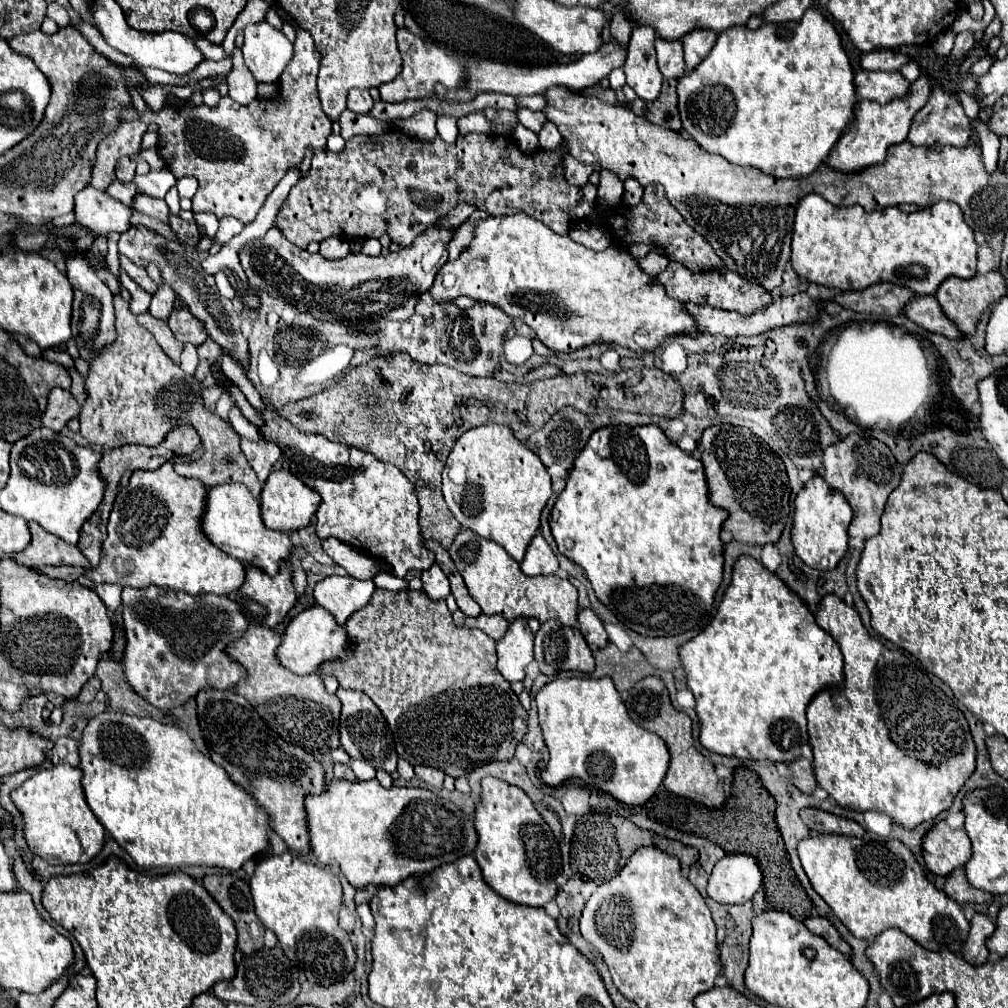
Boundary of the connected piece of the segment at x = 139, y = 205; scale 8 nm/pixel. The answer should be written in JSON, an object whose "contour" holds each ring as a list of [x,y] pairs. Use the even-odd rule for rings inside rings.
{"contour":[[[138,193],[132,201],[132,207],[144,215],[150,215],[150,217],[156,217],[160,221],[168,221],[168,205],[164,199],[156,199],[156,197],[150,197],[150,195],[144,195],[144,193]]]}

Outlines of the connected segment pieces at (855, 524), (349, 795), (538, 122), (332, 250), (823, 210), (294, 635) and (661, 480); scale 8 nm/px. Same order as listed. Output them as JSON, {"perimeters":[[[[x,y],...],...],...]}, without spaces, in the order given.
{"perimeters":[[[[850,433],[846,439],[830,445],[824,451],[824,467],[820,475],[832,489],[840,491],[854,509],[854,519],[848,531],[850,537],[870,539],[876,535],[880,531],[880,517],[884,513],[886,499],[900,483],[900,469],[892,451],[874,437]]],[[[332,779],[328,791],[306,797],[306,813],[310,823],[310,843],[314,857],[328,865],[336,861],[346,879],[362,889],[366,885],[396,885],[412,875],[428,875],[436,867],[452,863],[462,855],[472,855],[478,843],[478,833],[472,819],[460,811],[452,801],[434,795],[422,787],[390,787],[384,789],[376,779],[372,781],[344,781]]],[[[522,109],[522,111],[518,111],[518,117],[520,117],[520,123],[522,123],[524,127],[528,127],[530,131],[536,131],[536,133],[540,133],[542,125],[546,123],[546,115],[542,115],[540,111]]],[[[328,237],[320,241],[320,255],[324,255],[326,259],[340,259],[340,257],[346,257],[348,253],[350,253],[350,245],[346,239]]],[[[806,195],[798,203],[793,228],[790,263],[794,271],[800,277],[806,277],[810,283],[824,287],[858,291],[866,285],[888,281],[900,287],[908,287],[918,295],[934,295],[946,277],[972,279],[976,275],[978,245],[974,241],[974,231],[966,225],[962,209],[956,203],[940,201],[914,213],[904,213],[898,207],[866,213],[860,205],[836,207],[820,195]]],[[[314,605],[298,613],[286,627],[282,645],[278,647],[278,661],[296,675],[310,675],[310,673],[316,673],[322,663],[332,659],[344,659],[350,653],[352,653],[352,645],[346,635],[346,629],[338,625],[334,615],[330,615],[326,609],[322,609],[320,605]]],[[[656,425],[602,427],[574,461],[566,489],[550,515],[558,551],[586,571],[596,597],[618,621],[646,637],[670,637],[710,621],[716,591],[722,583],[722,523],[728,511],[712,505],[704,465],[682,451]]]]}

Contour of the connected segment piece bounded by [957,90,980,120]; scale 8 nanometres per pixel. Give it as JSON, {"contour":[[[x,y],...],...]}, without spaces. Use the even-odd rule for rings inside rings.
{"contour":[[[959,90],[957,92],[958,98],[961,101],[965,114],[971,119],[978,118],[980,112],[980,106],[975,100],[973,100],[966,92]]]}

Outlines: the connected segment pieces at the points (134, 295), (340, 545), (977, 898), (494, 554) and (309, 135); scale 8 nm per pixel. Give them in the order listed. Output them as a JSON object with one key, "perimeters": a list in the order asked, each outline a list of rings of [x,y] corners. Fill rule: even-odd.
{"perimeters":[[[[120,271],[120,283],[122,283],[122,287],[126,287],[130,291],[130,311],[134,315],[140,315],[140,313],[148,311],[152,295],[148,291],[144,291],[138,283],[134,283],[124,271]]],[[[322,539],[322,549],[352,577],[374,579],[382,571],[382,565],[374,557],[366,557],[364,553],[360,553],[352,545],[346,545],[340,539]]],[[[956,869],[954,873],[950,873],[946,877],[944,893],[960,905],[966,905],[966,903],[992,903],[994,901],[994,897],[990,893],[980,891],[980,889],[976,889],[968,883],[964,869]]],[[[462,529],[458,533],[454,545],[450,547],[450,557],[484,615],[502,615],[508,621],[514,621],[518,617],[534,617],[540,623],[560,617],[562,625],[576,625],[578,591],[568,579],[560,579],[556,575],[524,575],[520,563],[514,561],[498,543],[482,539],[470,529]]],[[[296,31],[294,55],[286,67],[290,73],[288,77],[284,73],[284,79],[280,79],[280,89],[284,89],[284,93],[280,91],[272,99],[254,99],[248,105],[240,105],[230,97],[222,97],[216,107],[196,107],[188,103],[174,107],[168,99],[164,99],[164,109],[158,113],[148,109],[140,115],[136,107],[124,109],[118,129],[108,133],[98,145],[98,161],[94,165],[90,185],[110,183],[114,179],[116,147],[110,145],[116,145],[116,133],[128,133],[128,121],[134,117],[150,119],[158,125],[158,153],[164,157],[166,167],[170,167],[176,179],[194,175],[200,183],[196,195],[192,197],[192,211],[212,211],[218,219],[230,215],[242,223],[252,223],[268,193],[278,185],[290,167],[304,159],[304,149],[324,149],[326,139],[332,133],[332,121],[324,115],[316,91],[320,51],[316,49],[308,31]],[[302,77],[308,77],[306,105]]]]}

